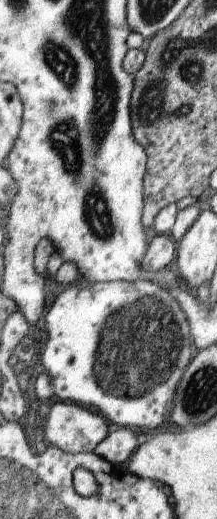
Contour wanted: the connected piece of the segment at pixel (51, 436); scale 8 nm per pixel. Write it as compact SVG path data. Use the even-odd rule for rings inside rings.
M59 400L48 413L48 421L46 421L46 429L44 429L46 431L44 441L48 441L48 445L72 454L95 452L96 447L109 435L108 428L109 423L99 414L96 415L96 413L92 413L80 405Z

